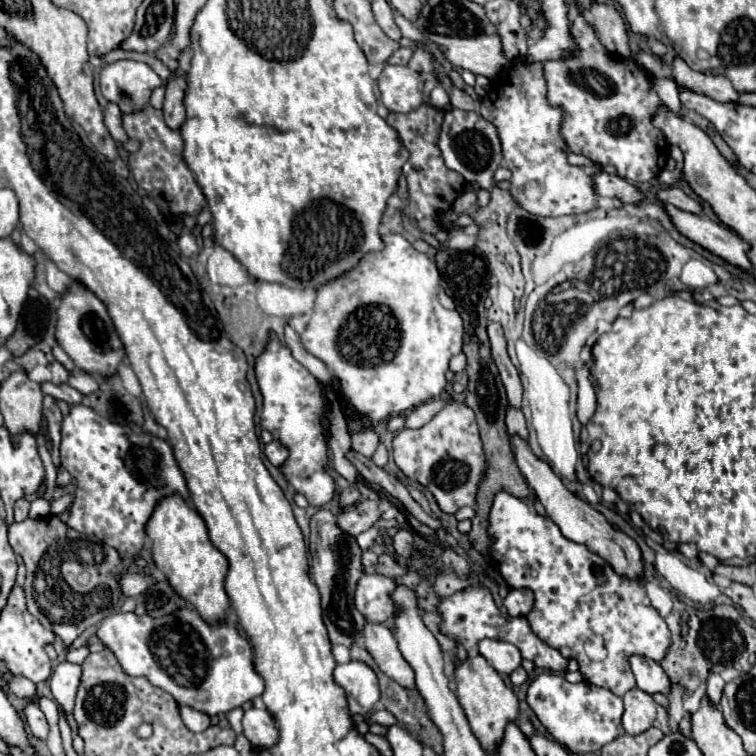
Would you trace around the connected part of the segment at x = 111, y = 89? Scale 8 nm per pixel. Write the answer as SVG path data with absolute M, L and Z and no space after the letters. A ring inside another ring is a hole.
M121 59L101 69L101 93L107 101L119 105L121 113L139 111L149 103L149 95L163 81L143 61Z

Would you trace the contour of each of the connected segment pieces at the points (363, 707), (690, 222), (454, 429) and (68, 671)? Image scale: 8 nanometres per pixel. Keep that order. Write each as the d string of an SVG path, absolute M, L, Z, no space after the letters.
M349 661L345 665L335 667L335 681L345 689L349 711L353 713L369 713L373 705L379 701L379 681L375 671L363 661Z
M665 205L665 209L671 215L679 233L683 233L691 241L699 243L701 247L709 249L711 253L727 259L729 263L733 263L745 271L753 271L751 263L747 259L749 245L737 233L733 233L725 225L719 225L719 223L707 219L705 215L691 215L691 213L671 207L671 205Z
M449 399L447 405L421 429L401 429L393 439L393 453L397 467L407 477L425 485L445 513L475 505L475 493L485 471L485 457L475 413L465 403Z
M71 661L59 663L51 673L49 685L51 685L53 697L67 713L73 711L79 681L81 681L81 665L71 663Z

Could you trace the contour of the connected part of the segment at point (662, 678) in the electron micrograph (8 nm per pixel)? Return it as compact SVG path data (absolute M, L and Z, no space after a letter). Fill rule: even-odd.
M631 655L631 671L635 675L637 687L645 693L667 693L669 691L669 679L659 663L653 659L647 659L643 655Z

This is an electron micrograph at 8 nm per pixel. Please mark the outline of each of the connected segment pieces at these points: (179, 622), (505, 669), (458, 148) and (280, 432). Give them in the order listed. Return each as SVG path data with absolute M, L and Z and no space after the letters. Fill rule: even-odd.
M185 605L179 611L163 617L135 615L135 613L115 613L97 625L97 637L115 653L121 667L129 675L143 675L155 687L171 693L179 705L189 705L207 715L227 713L243 703L259 697L263 693L263 679L253 669L253 649L245 637L237 633L227 621L209 625L195 607ZM231 637L231 647L225 641Z
M483 639L479 643L479 653L503 675L511 673L521 665L521 653L515 645L499 639Z
M447 105L443 111L445 113L439 133L439 149L445 159L445 165L463 175L467 183L477 183L481 189L489 191L493 187L493 173L497 171L503 159L495 127L473 111L463 111L453 105Z
M271 335L271 343L267 345L265 353L257 359L255 365L255 373L257 373L257 383L259 389L263 393L263 413L261 413L261 427L267 429L277 441L281 441L285 447L289 447L289 459L285 461L285 465L281 467L285 479L295 487L297 493L303 493L309 501L309 505L313 507L321 507L325 503L331 501L331 497L335 495L335 483L331 479L329 473L325 473L327 467L327 453L325 453L325 417L323 417L323 385L299 363L293 359L291 351L287 347L283 347L275 335Z

